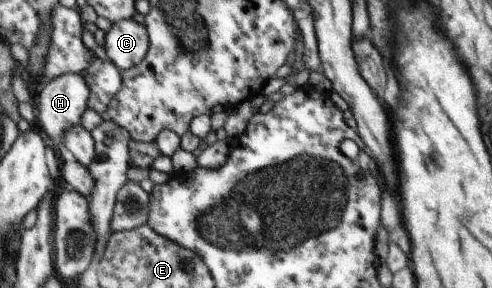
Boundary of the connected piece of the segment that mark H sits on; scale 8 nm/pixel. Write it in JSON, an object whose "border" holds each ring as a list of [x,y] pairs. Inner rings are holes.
{"border":[[[65,73],[49,81],[35,95],[34,103],[37,108],[37,126],[36,129],[43,129],[54,142],[54,149],[50,151],[55,154],[55,158],[51,158],[52,165],[55,170],[60,165],[58,146],[62,142],[64,132],[70,126],[80,123],[82,114],[88,107],[87,101],[90,95],[89,85],[83,78],[81,73]]]}

